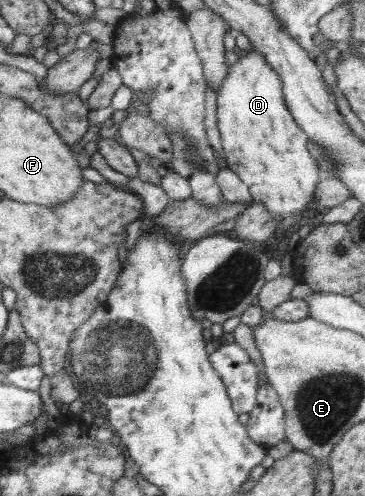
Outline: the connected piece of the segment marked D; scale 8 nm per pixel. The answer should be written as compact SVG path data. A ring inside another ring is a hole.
M248 49L246 55L239 57L238 61L230 66L226 79L220 82L219 87L218 97L216 97L216 104L218 104L216 115L227 169L234 171L249 187L253 202L261 203L270 213L281 219L276 232L280 235L286 233L287 236L282 238L284 240L288 237L290 227L310 214L309 203L313 200L316 184L323 178L316 159L308 151L307 144L310 139L290 114L278 75L272 71L272 67L264 61L264 57L258 51Z

